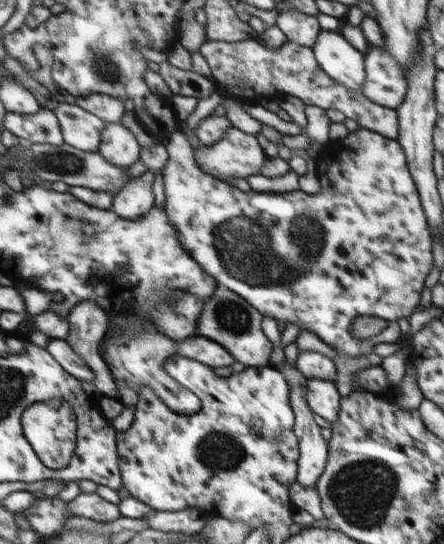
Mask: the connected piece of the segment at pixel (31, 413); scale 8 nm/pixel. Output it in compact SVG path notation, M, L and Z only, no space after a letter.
M52 399L30 405L22 413L21 425L28 443L46 467L62 471L69 465L77 445L77 427L72 405L68 401L64 403L62 399Z

